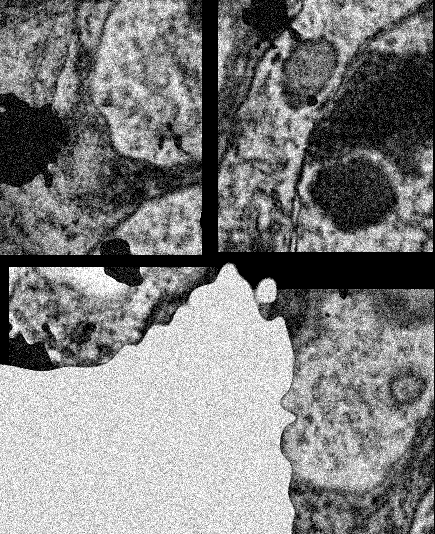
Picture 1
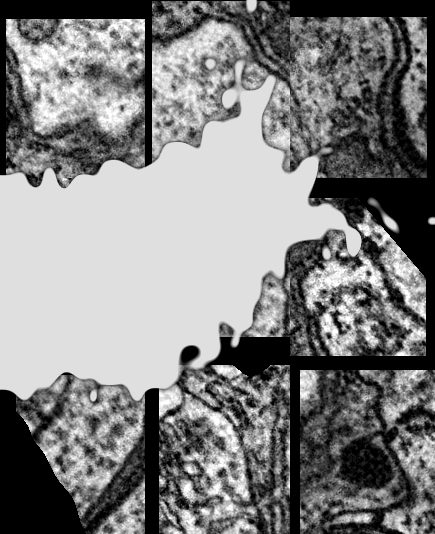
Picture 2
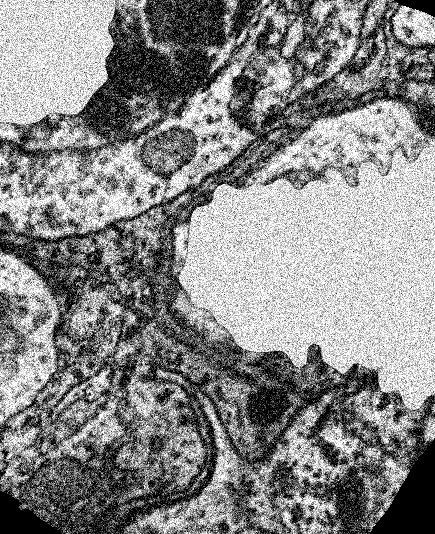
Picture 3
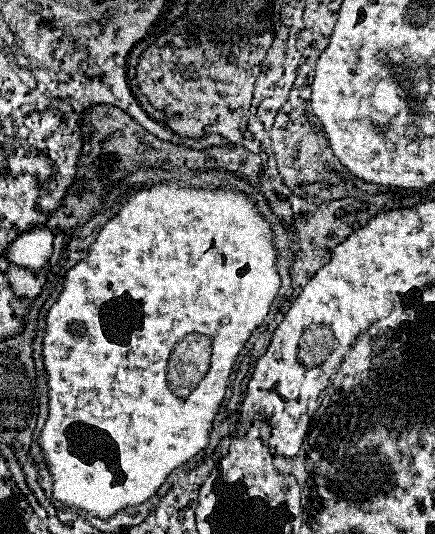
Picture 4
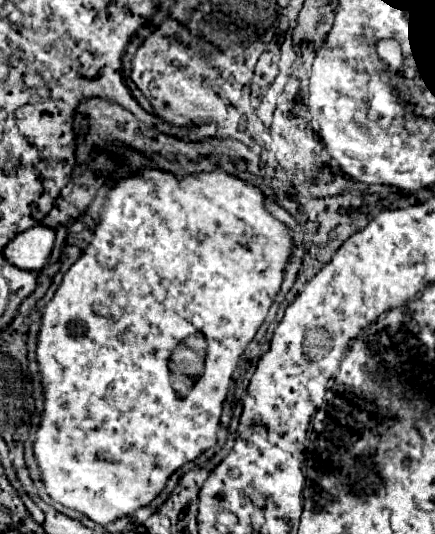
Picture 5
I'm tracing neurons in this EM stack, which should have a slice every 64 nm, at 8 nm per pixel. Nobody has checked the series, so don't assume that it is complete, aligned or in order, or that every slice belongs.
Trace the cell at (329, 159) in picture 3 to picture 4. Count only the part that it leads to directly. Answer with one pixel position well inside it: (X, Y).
(177, 261)

